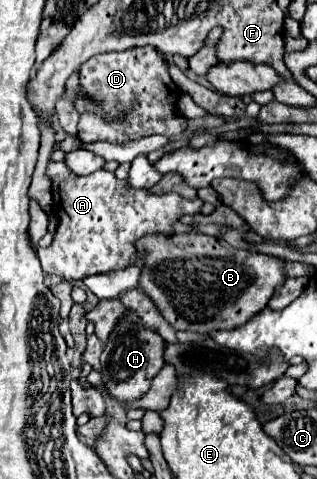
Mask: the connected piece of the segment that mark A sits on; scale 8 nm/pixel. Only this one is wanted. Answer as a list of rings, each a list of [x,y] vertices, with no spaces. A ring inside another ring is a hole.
[[[50,162],[48,176],[52,178],[52,214],[58,218],[58,232],[48,248],[38,250],[38,258],[46,274],[58,274],[64,280],[82,280],[92,274],[128,268],[136,252],[136,238],[158,230],[172,230],[178,216],[196,214],[202,208],[200,198],[186,200],[176,192],[142,196],[142,190],[132,192],[126,180],[118,180],[106,170],[76,176],[68,172],[66,164]]]

